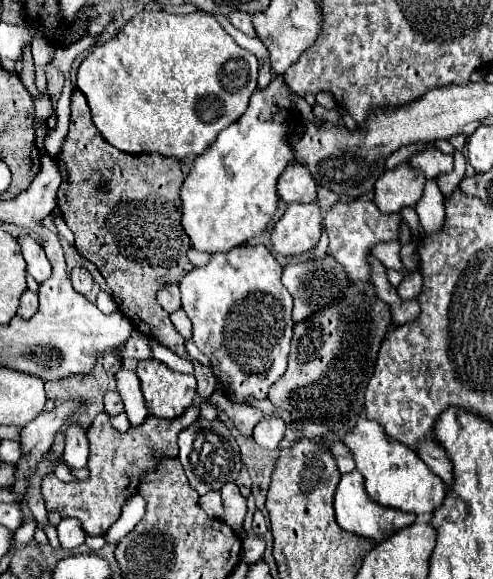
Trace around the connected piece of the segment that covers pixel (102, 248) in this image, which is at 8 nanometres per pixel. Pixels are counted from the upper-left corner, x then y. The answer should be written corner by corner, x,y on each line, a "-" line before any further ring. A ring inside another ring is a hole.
74,91
72,95
72,117
70,117
70,129
62,145
62,153
58,155
56,163
62,173
62,185
58,189
58,207
62,211
62,217
70,231
76,237
74,247
82,257
92,261
102,277
106,279
108,287
112,289
112,297
118,303
118,309
138,327
140,333
144,333
150,339
160,341
164,347
180,355
182,359
188,359
194,365
194,375
198,381
198,395
202,399
210,397
216,387
216,377
210,367
202,365
200,361
192,359
186,353
184,337
176,331
172,325
168,313
158,305
156,291
158,287
166,287
166,283
178,283
186,271
194,269
186,253
190,249
190,239
186,231
182,231
180,225
180,203
178,203
178,189
182,187
182,179
188,175
188,165
176,159
166,159
162,155
126,155
106,143
102,133
94,127
94,121
90,117
88,103
80,91
-
98,183
108,183
108,191
100,191

